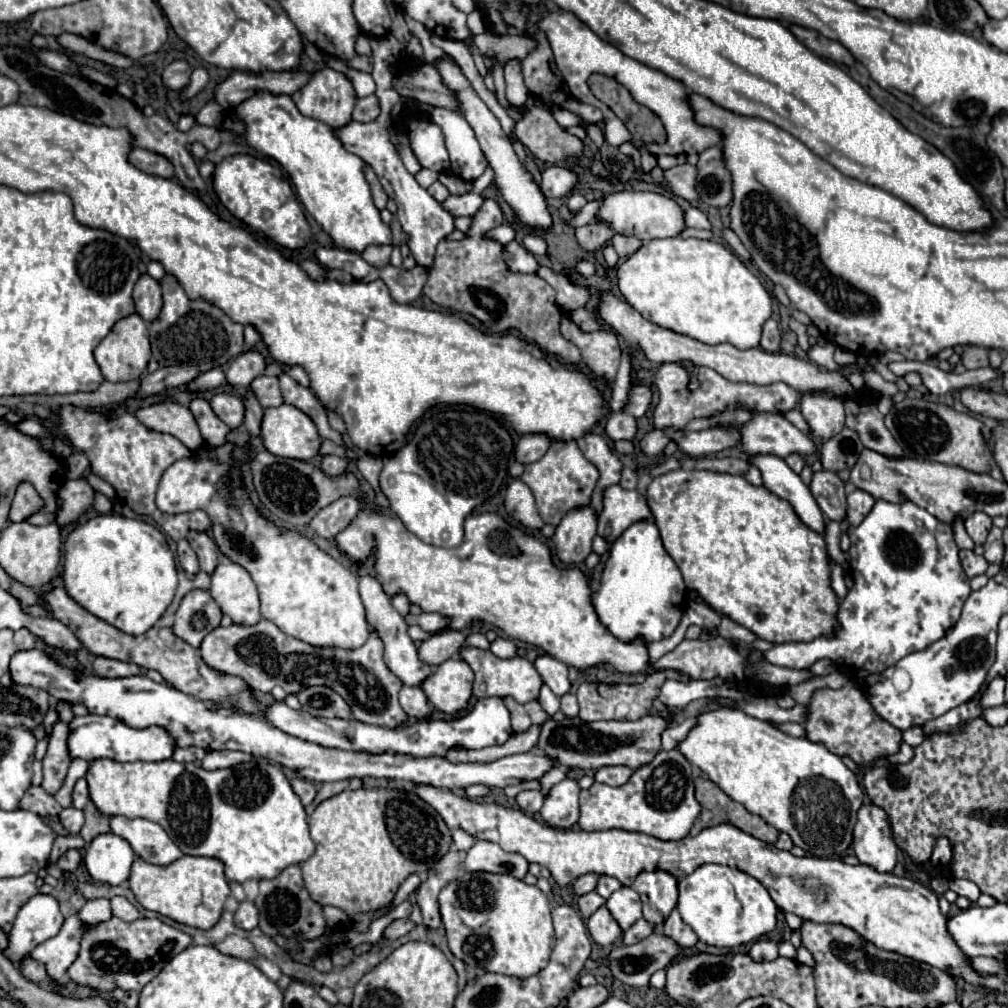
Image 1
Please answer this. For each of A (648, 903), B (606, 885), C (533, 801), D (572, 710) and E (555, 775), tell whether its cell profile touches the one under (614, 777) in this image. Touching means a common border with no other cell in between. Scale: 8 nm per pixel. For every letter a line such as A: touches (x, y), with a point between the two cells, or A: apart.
A: apart
B: apart
C: apart
D: apart
E: apart

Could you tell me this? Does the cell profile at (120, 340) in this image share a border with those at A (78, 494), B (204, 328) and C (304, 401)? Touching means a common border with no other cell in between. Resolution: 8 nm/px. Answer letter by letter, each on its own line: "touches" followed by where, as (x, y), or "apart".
A: apart
B: touches (149, 340)
C: apart

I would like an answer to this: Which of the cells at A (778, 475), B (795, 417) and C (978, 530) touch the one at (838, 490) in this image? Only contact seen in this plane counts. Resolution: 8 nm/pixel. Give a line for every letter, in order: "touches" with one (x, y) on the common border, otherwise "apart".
A: touches (817, 503)
B: apart
C: apart

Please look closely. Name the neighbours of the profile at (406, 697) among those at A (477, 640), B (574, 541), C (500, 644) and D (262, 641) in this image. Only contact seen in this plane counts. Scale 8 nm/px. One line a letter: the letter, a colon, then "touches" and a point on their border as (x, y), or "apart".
A: apart
B: apart
C: apart
D: touches (400, 704)

